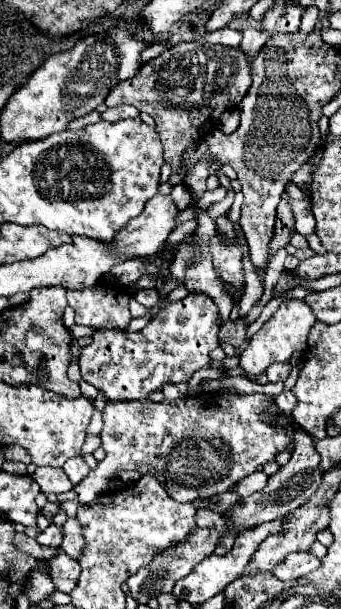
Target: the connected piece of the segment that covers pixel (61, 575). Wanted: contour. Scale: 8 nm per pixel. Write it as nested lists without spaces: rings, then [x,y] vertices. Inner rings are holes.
[[[60,551],[58,557],[50,561],[50,567],[56,589],[62,593],[70,593],[72,587],[76,587],[76,579],[80,577],[80,563],[76,559],[70,559],[64,551]]]

